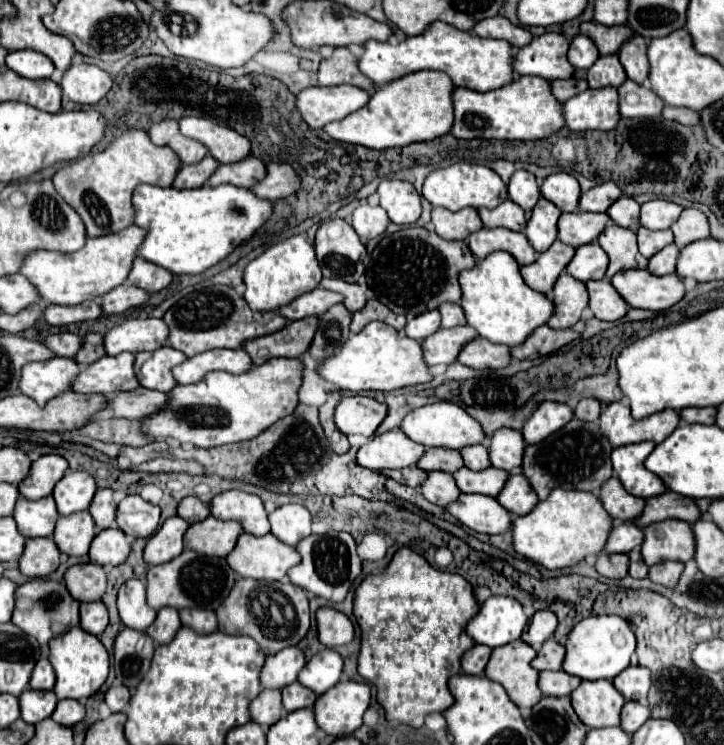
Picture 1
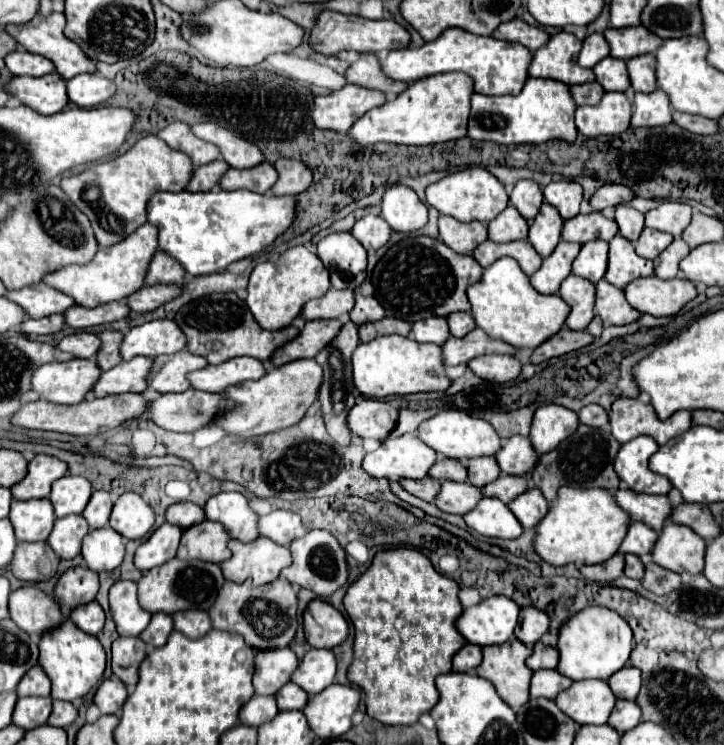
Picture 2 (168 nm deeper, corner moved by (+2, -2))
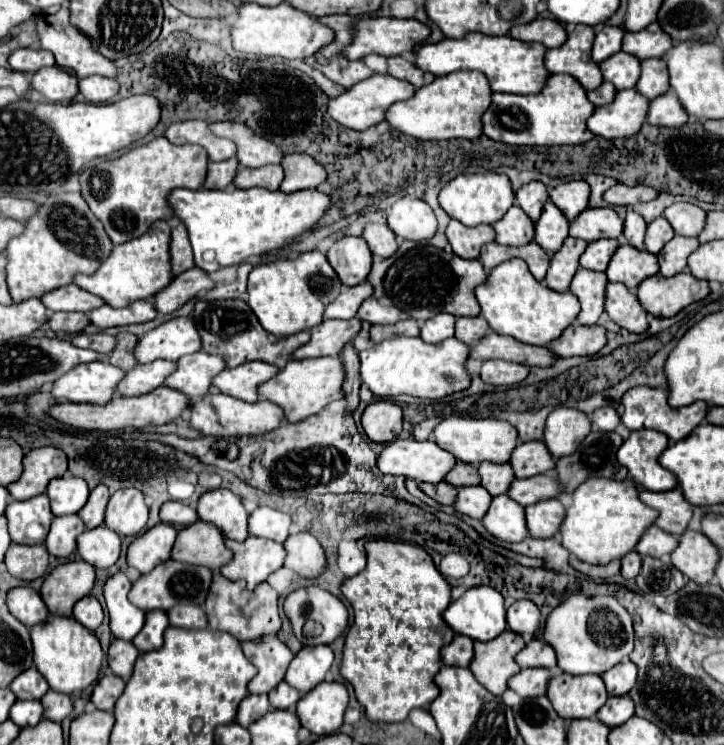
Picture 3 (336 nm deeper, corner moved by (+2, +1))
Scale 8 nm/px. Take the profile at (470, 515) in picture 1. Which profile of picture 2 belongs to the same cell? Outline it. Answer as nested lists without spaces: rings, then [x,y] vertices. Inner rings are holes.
[[[483,497],[475,509],[463,515],[467,527],[475,529],[483,537],[499,537],[499,539],[515,539],[521,535],[523,527],[517,517],[509,511],[509,507],[499,499]]]

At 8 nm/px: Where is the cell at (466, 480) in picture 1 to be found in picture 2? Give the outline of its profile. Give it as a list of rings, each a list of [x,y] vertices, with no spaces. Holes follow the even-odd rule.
[[[499,475],[497,481],[493,481],[489,485],[483,485],[481,493],[485,497],[497,497],[497,499],[509,503],[513,497],[517,497],[525,489],[527,489],[527,481],[523,477],[517,477],[517,475]]]

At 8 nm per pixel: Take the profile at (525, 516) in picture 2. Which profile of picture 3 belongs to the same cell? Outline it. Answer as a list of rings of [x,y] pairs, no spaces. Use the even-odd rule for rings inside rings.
[[[543,500],[525,508],[529,532],[533,538],[551,538],[565,520],[565,508],[559,500]]]

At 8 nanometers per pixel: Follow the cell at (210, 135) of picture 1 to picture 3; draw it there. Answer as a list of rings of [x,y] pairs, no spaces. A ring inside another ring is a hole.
[[[215,122],[209,126],[213,134],[231,138],[237,144],[237,158],[243,166],[259,168],[267,164],[281,164],[283,152],[269,140],[255,134],[249,126],[235,122]]]

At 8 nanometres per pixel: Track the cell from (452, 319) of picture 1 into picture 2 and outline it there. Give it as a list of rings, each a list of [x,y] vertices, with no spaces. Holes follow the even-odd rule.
[[[467,311],[449,313],[447,315],[447,323],[449,323],[451,335],[455,335],[455,337],[465,337],[475,327],[475,321],[473,321],[473,317]]]

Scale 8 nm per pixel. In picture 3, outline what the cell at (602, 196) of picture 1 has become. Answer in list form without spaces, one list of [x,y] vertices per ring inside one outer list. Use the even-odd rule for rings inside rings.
[[[615,184],[607,190],[605,194],[605,200],[609,204],[623,204],[623,206],[633,206],[633,204],[639,204],[639,202],[649,202],[649,200],[655,200],[659,196],[659,190],[651,188],[651,186],[643,186],[643,184],[637,184],[637,186],[625,186],[625,184]]]

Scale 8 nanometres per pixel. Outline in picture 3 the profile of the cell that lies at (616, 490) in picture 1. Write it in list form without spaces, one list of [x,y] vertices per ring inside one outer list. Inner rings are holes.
[[[679,488],[667,490],[667,492],[641,492],[639,496],[647,506],[659,510],[657,526],[665,532],[671,532],[675,536],[681,536],[687,530],[687,524],[693,516],[693,506],[683,498],[683,492]]]

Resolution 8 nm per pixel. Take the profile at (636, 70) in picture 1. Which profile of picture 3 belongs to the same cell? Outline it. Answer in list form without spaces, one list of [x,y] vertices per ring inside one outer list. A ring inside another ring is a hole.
[[[651,58],[651,60],[643,60],[641,62],[641,78],[637,82],[637,90],[653,100],[657,96],[661,96],[663,92],[667,92],[669,86],[669,74],[667,74],[667,64],[659,58]]]

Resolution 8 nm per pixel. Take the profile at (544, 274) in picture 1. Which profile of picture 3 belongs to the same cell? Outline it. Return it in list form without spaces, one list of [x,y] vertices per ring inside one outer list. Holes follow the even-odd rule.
[[[569,236],[565,240],[563,248],[553,254],[549,272],[543,282],[555,292],[569,290],[569,284],[571,284],[575,272],[579,270],[579,256],[585,252],[585,248],[587,248],[585,240],[577,240],[577,238]]]

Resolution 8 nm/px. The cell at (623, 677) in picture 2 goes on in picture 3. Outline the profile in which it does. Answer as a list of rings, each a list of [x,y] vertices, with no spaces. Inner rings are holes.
[[[625,660],[619,666],[613,666],[611,670],[607,670],[601,678],[603,678],[605,686],[607,686],[609,696],[623,696],[635,684],[637,666],[633,662],[629,662],[629,660]]]

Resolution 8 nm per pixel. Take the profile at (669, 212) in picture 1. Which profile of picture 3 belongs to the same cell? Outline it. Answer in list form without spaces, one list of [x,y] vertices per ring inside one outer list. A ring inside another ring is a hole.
[[[677,202],[669,206],[663,216],[671,222],[675,232],[679,236],[699,236],[701,230],[705,228],[705,216],[707,212],[701,210],[695,204],[689,202]]]

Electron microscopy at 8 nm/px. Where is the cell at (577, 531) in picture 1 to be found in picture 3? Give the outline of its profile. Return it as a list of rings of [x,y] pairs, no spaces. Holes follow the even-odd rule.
[[[591,478],[573,492],[573,502],[561,526],[561,544],[587,564],[607,564],[635,550],[643,532],[655,524],[655,518],[657,510],[651,510],[639,500],[633,480]]]

